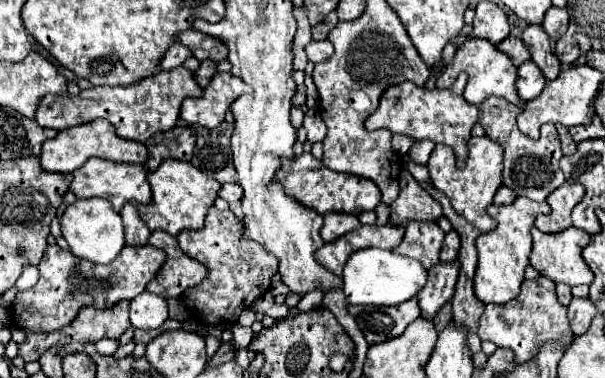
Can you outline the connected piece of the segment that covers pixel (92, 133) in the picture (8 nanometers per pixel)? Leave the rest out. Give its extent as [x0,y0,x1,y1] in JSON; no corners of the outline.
[40,120,146,174]

